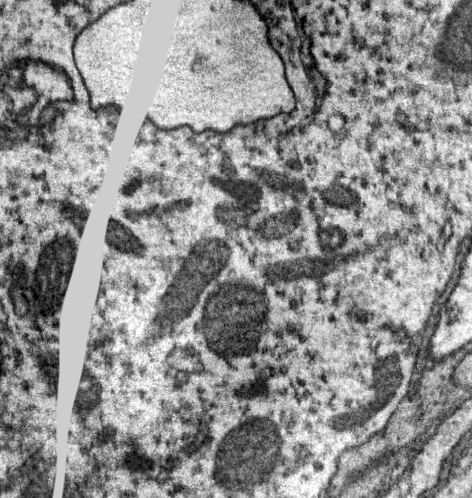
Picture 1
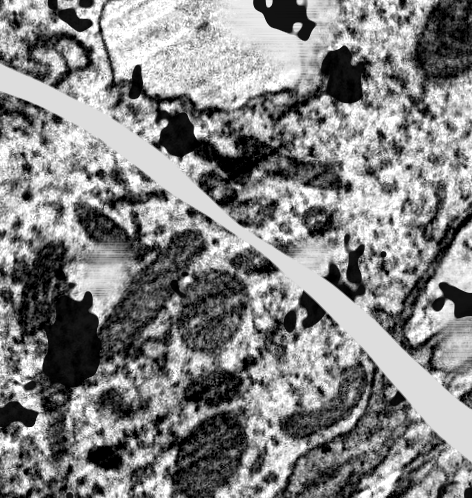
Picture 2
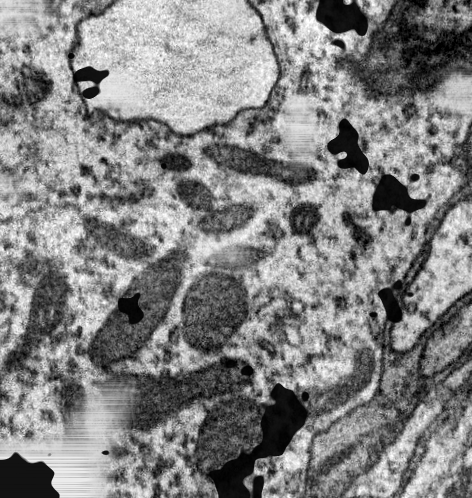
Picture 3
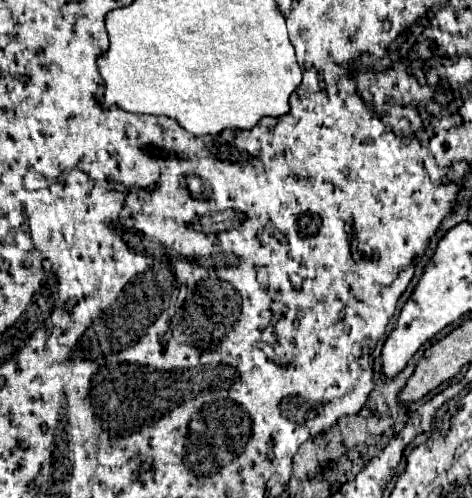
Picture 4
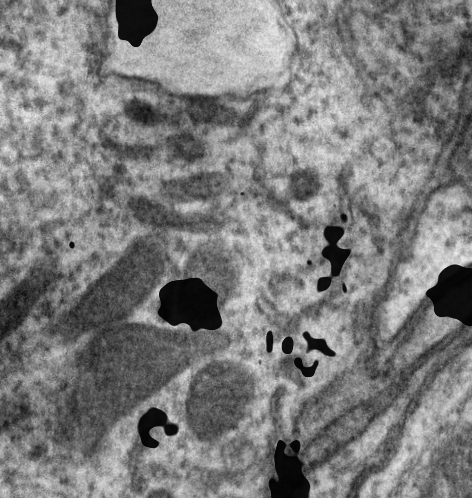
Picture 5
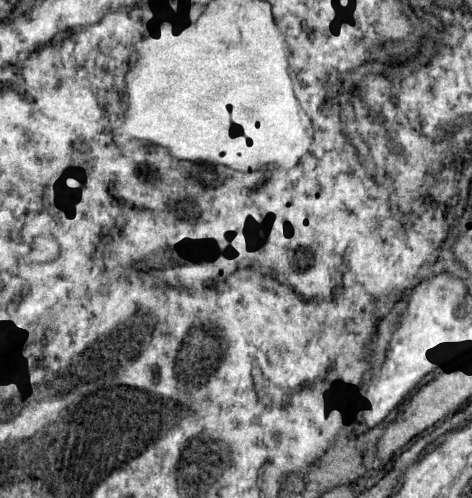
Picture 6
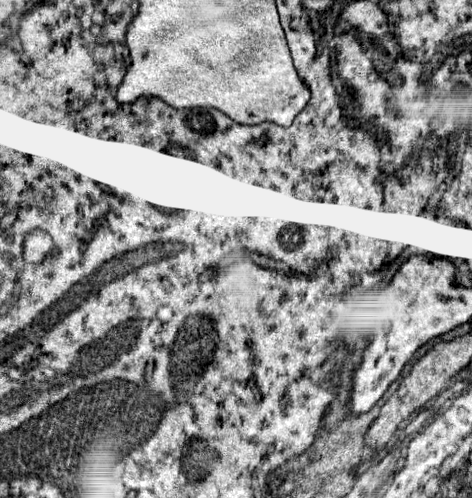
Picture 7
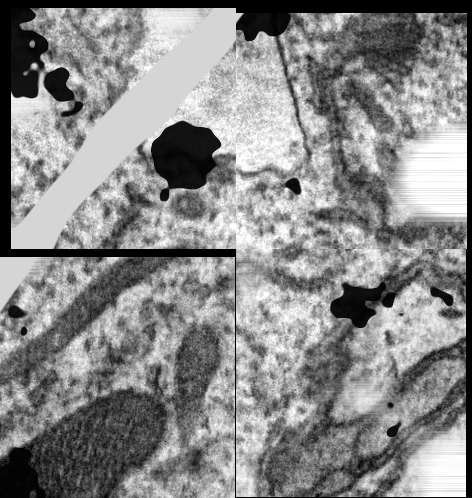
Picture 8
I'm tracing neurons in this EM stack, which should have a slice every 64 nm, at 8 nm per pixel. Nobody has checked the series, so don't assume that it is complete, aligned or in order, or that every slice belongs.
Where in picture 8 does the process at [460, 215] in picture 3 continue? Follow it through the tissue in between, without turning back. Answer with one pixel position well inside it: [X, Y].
[419, 319]

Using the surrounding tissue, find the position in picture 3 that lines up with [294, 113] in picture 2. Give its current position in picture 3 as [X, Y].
[272, 119]

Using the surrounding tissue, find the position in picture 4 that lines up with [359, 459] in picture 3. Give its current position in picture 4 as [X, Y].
[346, 469]

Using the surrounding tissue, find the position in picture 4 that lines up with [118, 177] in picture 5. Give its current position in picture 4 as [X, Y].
[119, 212]

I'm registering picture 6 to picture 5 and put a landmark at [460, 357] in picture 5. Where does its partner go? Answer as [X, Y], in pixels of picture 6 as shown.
[450, 442]

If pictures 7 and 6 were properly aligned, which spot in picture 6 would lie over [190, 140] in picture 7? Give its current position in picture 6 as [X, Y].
[188, 192]

